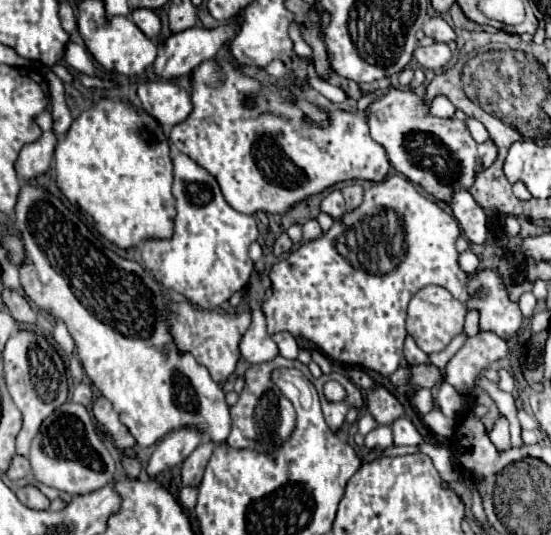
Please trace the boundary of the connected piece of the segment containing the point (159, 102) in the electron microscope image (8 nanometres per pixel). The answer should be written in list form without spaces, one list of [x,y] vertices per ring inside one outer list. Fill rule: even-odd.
[[[149,81],[139,85],[137,95],[145,107],[159,123],[177,125],[189,117],[193,111],[191,95],[171,81]]]

